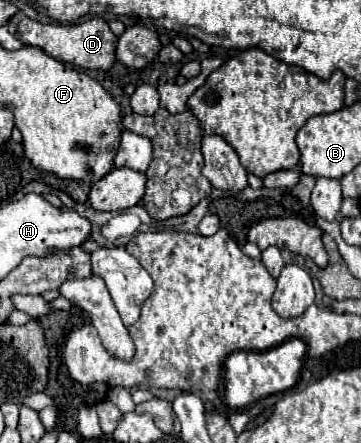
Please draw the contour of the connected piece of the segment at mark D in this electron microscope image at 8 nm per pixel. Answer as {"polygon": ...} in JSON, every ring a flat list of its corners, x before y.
{"polygon":[[22,18,18,24,18,32,16,38,28,46,38,46,42,48,46,54,50,54,52,58,66,62,66,64,74,64,80,68,90,68,90,70,110,70,116,56,116,36,112,34,112,30,108,28,104,18,92,18,80,24,42,24,30,18]]}

